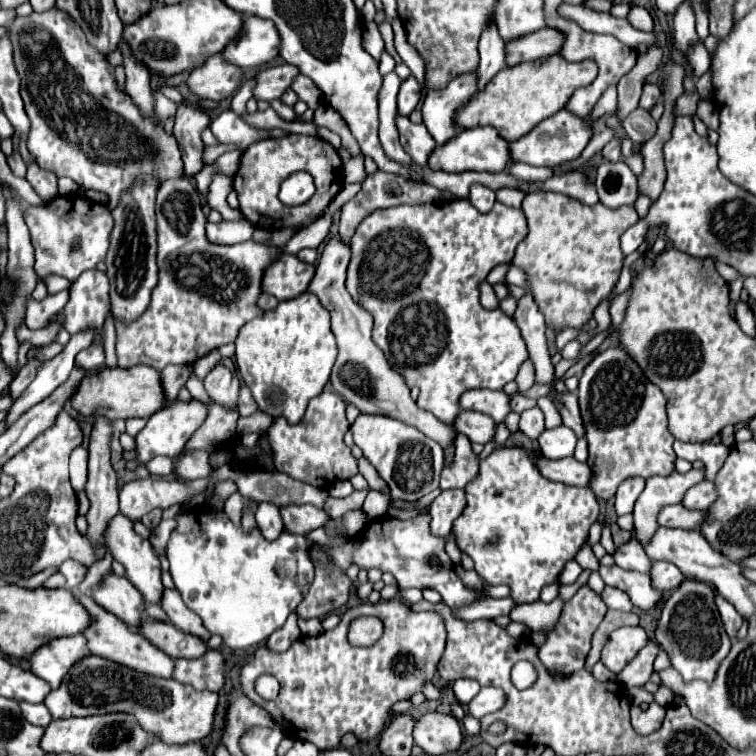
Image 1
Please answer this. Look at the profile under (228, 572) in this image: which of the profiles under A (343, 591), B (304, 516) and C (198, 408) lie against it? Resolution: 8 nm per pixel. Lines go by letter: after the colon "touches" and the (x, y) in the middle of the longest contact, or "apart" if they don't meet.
A: touches (308, 588)
B: touches (294, 533)
C: apart

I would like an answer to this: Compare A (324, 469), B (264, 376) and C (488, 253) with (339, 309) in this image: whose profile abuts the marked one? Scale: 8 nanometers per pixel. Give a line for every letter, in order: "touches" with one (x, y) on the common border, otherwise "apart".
A: touches (339, 394)
B: touches (330, 331)
C: touches (372, 323)

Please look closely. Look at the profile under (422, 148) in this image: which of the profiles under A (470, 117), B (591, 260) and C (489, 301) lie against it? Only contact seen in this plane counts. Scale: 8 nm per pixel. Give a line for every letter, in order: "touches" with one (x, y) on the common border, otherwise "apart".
A: apart
B: apart
C: apart

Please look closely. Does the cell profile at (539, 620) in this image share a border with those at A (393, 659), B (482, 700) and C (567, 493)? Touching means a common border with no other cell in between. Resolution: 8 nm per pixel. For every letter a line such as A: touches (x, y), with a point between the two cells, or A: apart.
A: apart
B: apart
C: touches (527, 602)

